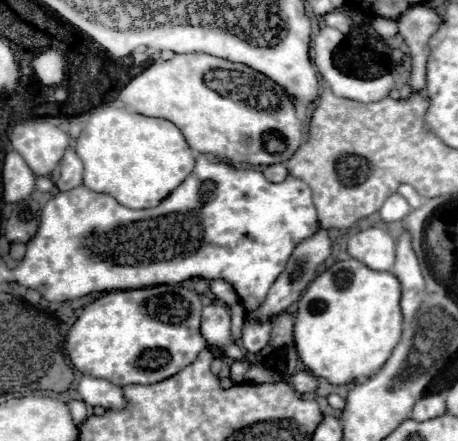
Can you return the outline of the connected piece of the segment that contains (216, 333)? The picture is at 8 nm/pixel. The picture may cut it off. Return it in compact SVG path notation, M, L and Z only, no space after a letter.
M210 304L202 310L202 336L210 346L220 346L232 360L242 360L244 352L230 340L230 314L222 304Z

